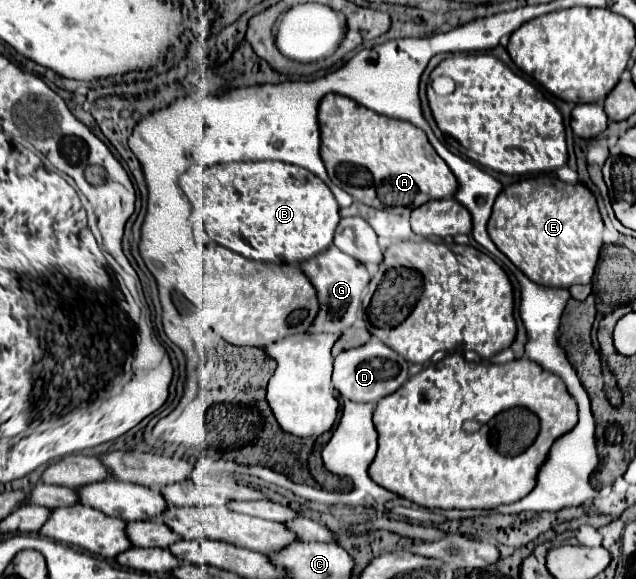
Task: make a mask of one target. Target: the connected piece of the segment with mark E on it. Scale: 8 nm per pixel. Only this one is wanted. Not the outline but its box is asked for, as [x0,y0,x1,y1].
[488,174,604,288]

